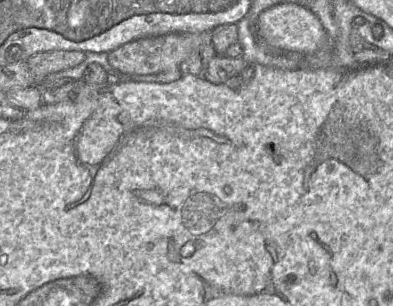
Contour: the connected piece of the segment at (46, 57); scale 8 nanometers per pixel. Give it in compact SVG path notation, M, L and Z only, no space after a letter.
M53 50L39 52L26 61L34 78L34 86L45 81L47 76L75 67L85 60L86 52L76 50Z

